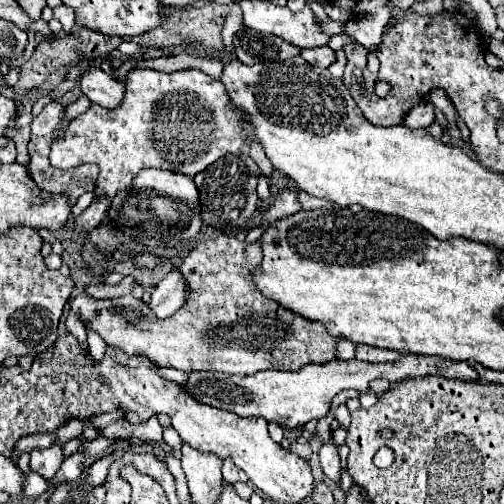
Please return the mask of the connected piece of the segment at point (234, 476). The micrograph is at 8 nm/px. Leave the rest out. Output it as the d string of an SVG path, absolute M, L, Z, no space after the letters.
M224 460L222 466L222 476L228 484L236 484L236 482L248 482L248 476L244 474L244 470L236 468L236 464L232 460Z

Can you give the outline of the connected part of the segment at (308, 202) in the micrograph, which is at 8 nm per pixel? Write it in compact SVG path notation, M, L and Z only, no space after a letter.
M304 190L298 192L298 202L304 210L312 210L312 208L330 208L330 202L328 200L322 200L322 198L314 198L310 194L306 194Z

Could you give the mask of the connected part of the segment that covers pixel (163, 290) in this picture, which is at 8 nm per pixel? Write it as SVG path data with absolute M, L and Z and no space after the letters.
M172 268L164 280L152 290L150 308L158 318L168 318L178 312L186 302L186 278L180 268Z

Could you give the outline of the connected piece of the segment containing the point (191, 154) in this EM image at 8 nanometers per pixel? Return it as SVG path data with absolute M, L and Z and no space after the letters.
M138 68L134 72L128 72L126 76L126 96L122 104L114 110L104 110L102 106L92 104L82 116L74 118L66 134L52 144L50 162L52 166L62 170L80 166L84 162L98 164L100 176L94 194L96 196L106 194L110 198L114 198L120 190L128 190L128 186L132 186L132 180L144 168L164 168L170 172L196 176L198 172L206 170L210 164L214 164L218 158L226 154L248 154L258 164L260 174L270 178L272 164L264 156L264 150L256 144L248 146L244 142L244 136L240 136L238 122L242 116L244 114L230 104L224 86L200 70L182 70L182 72L166 74L158 70Z

